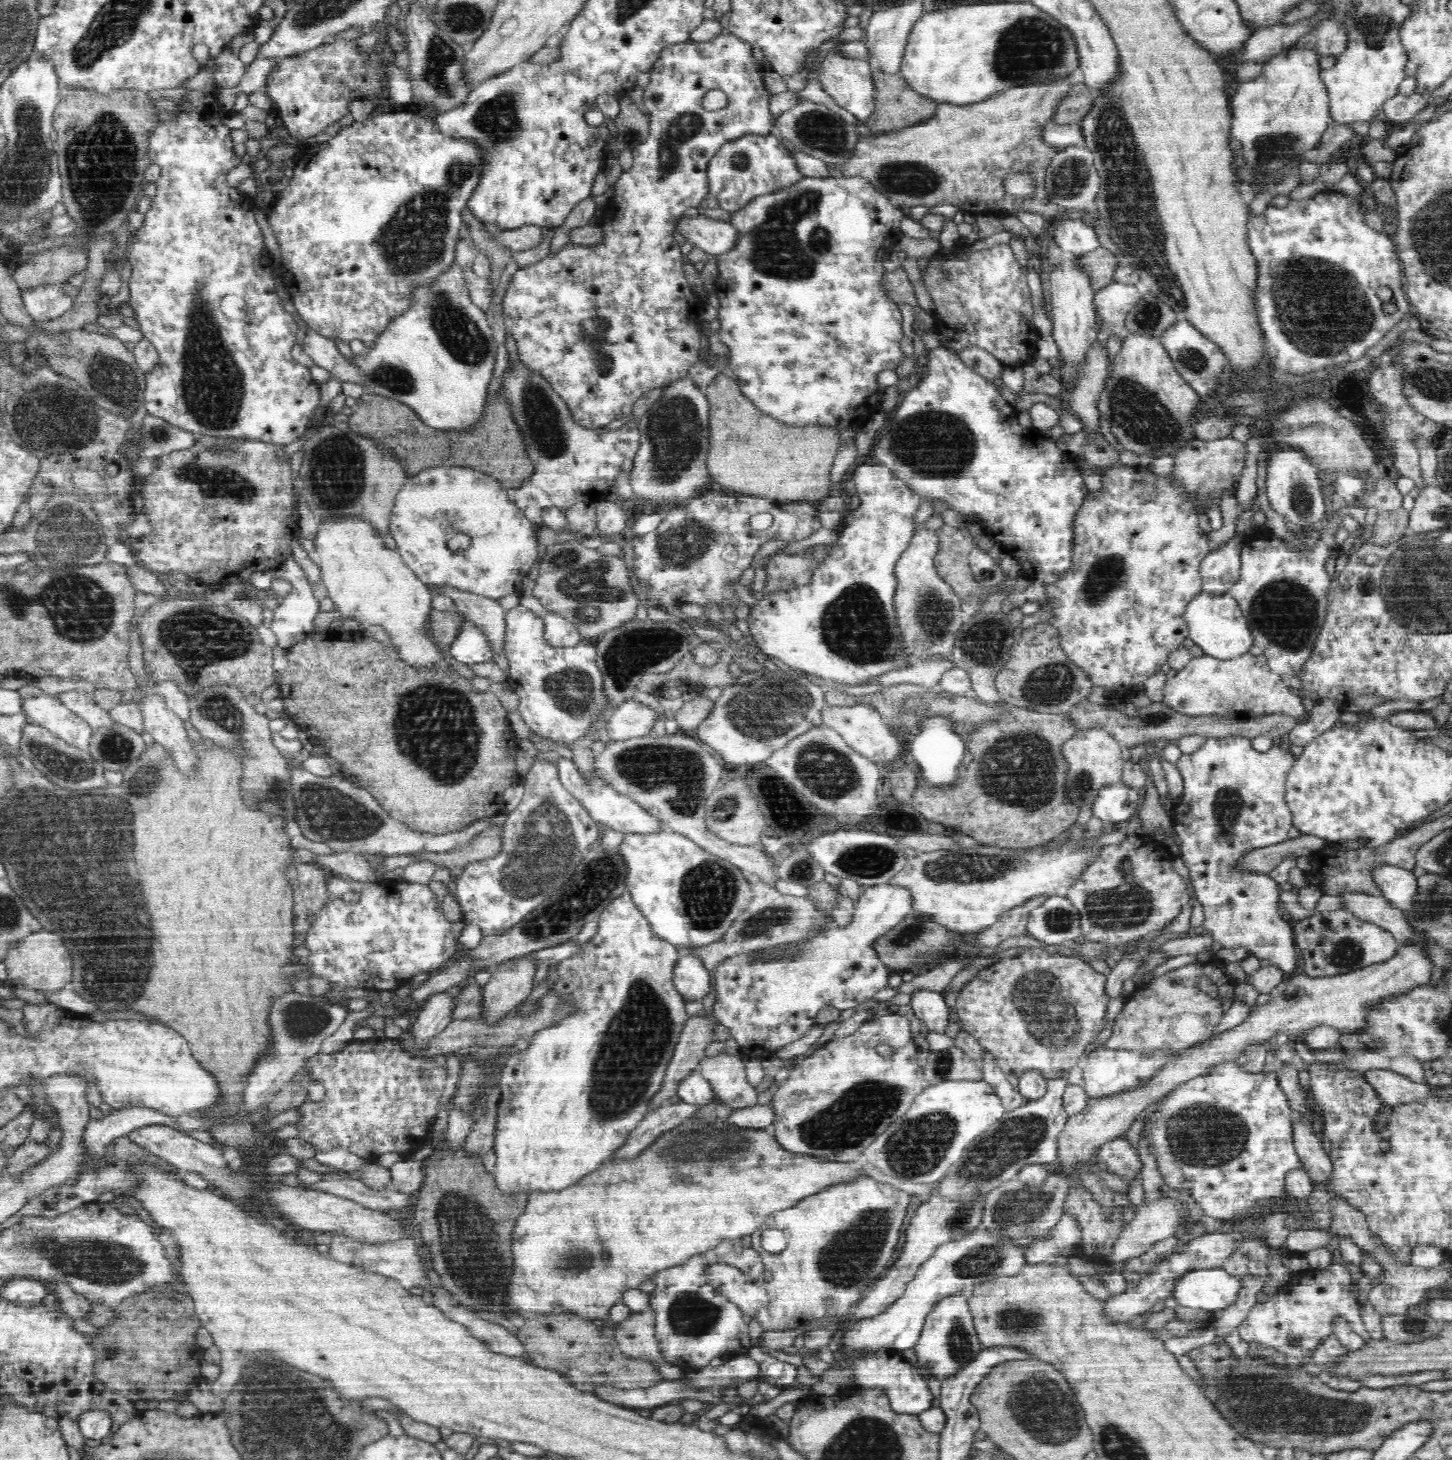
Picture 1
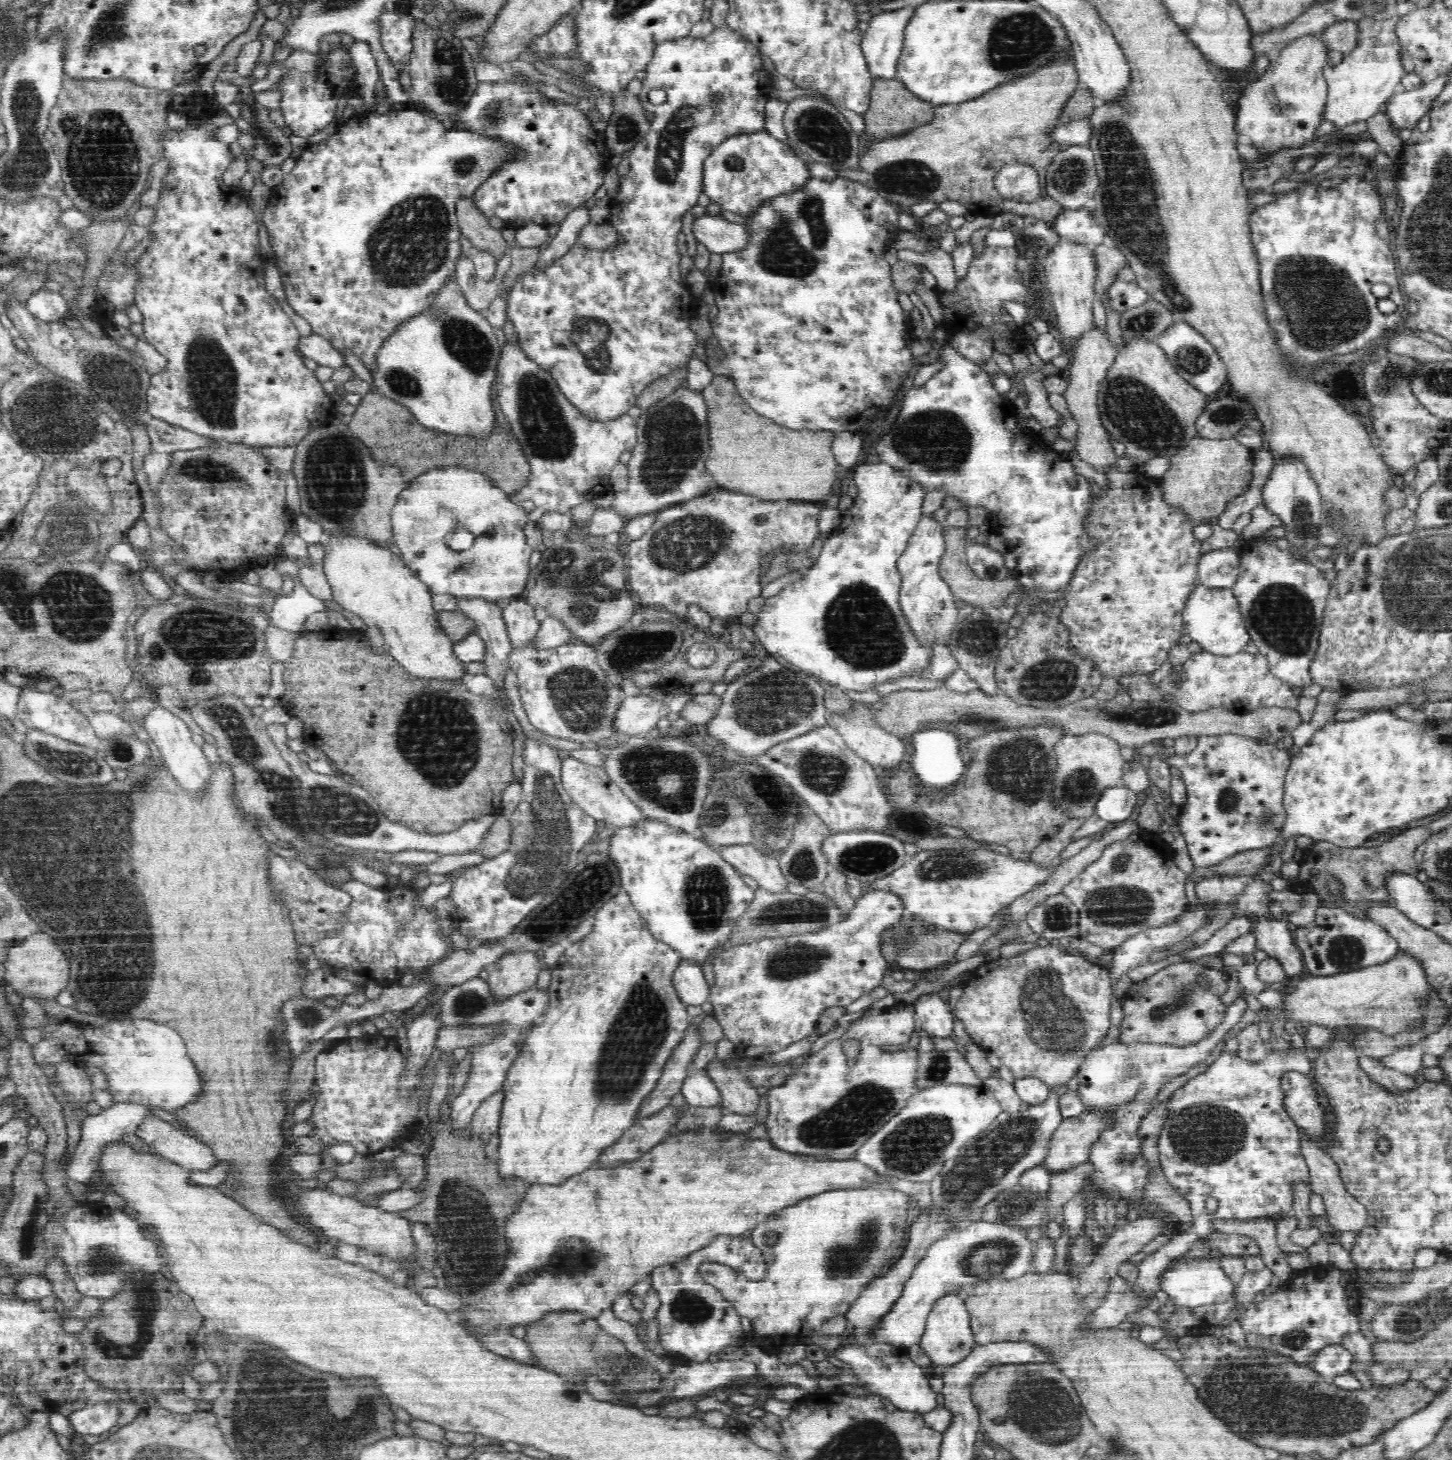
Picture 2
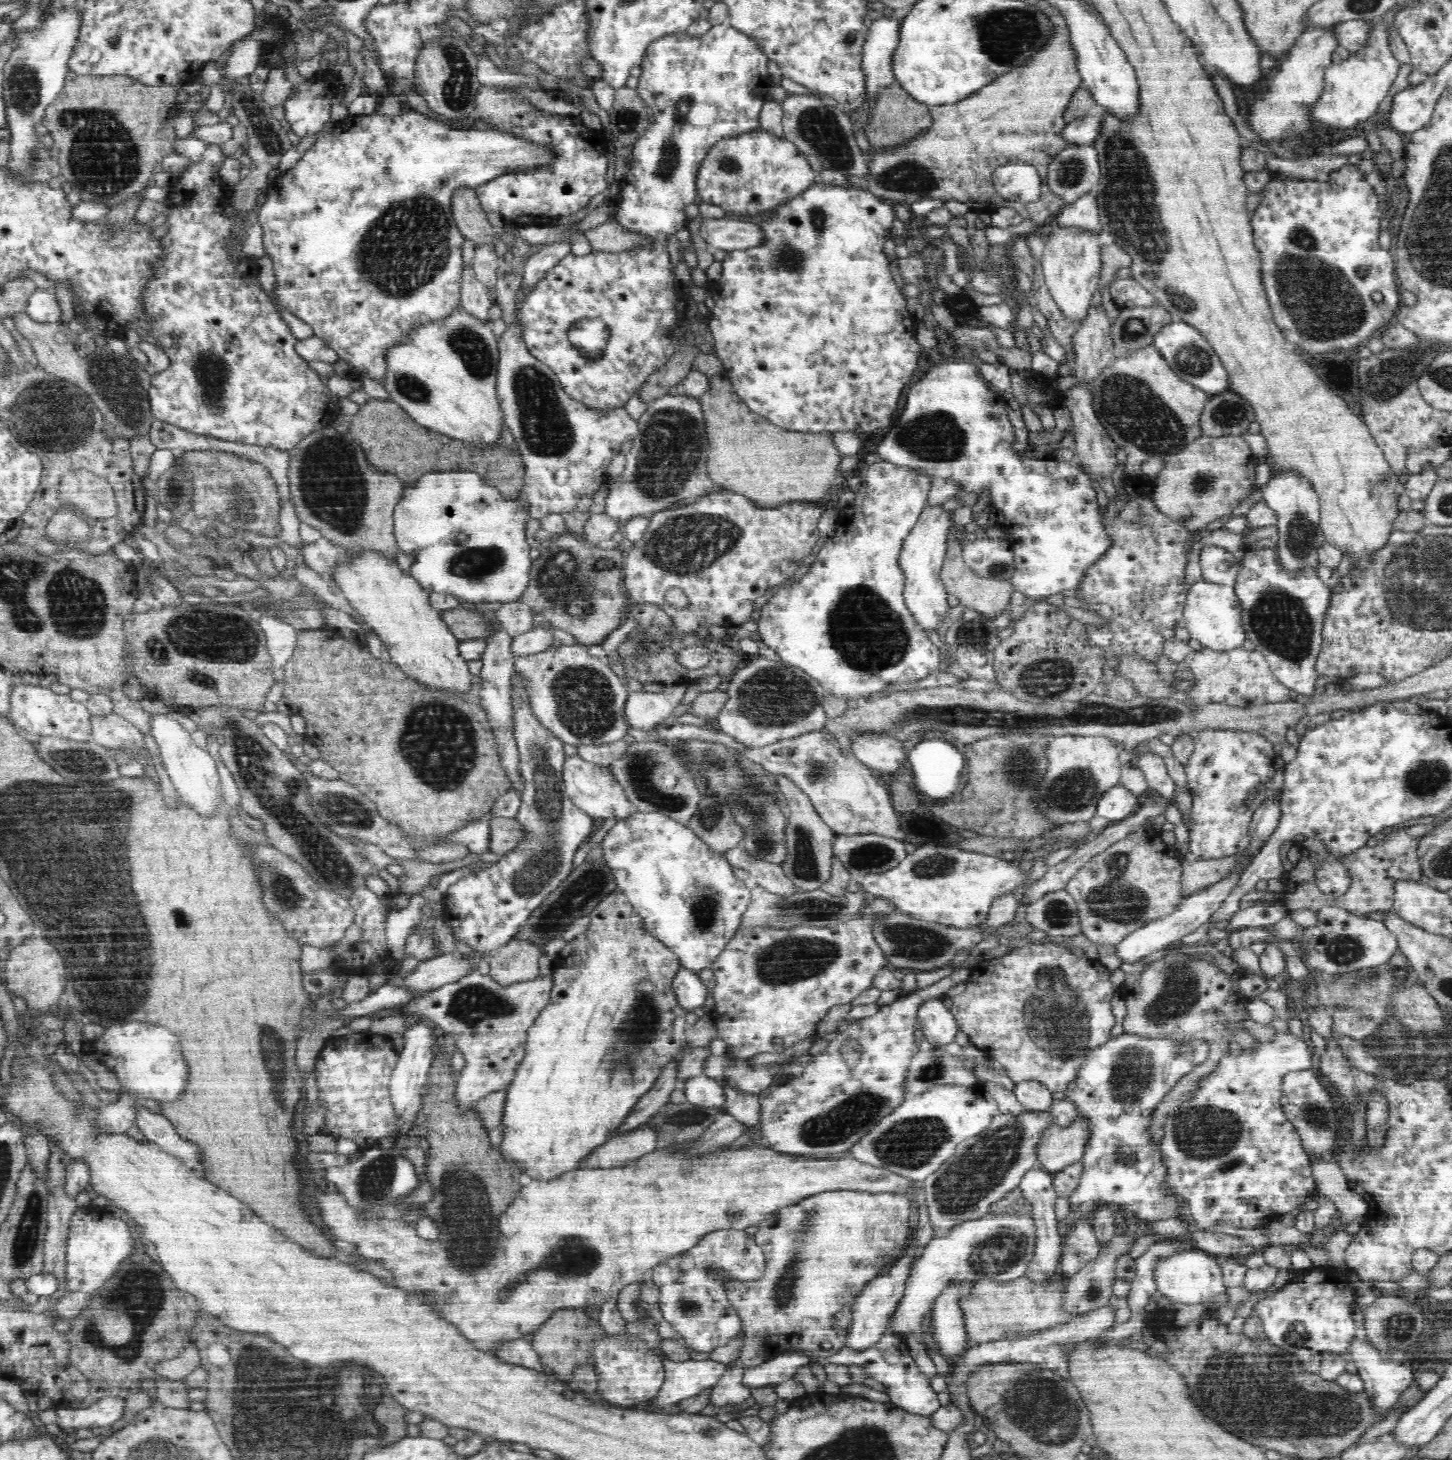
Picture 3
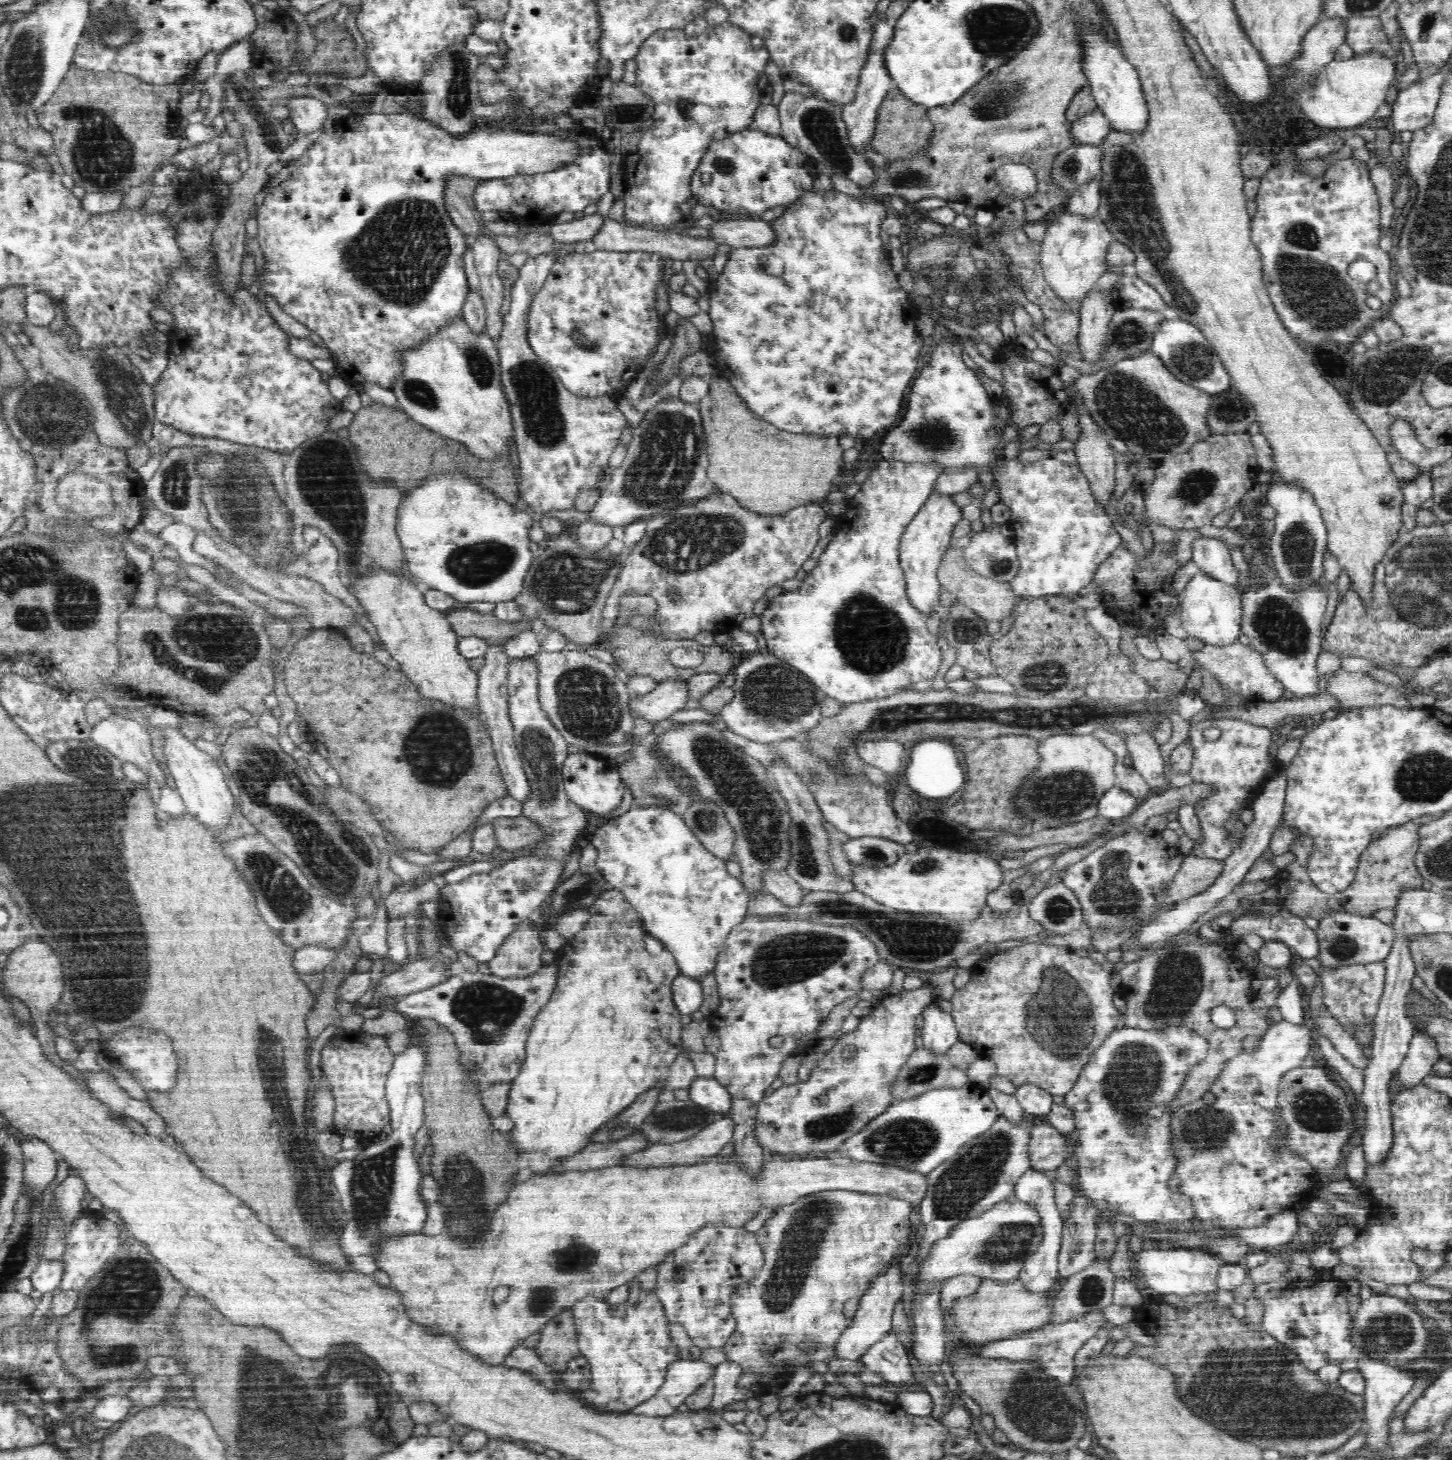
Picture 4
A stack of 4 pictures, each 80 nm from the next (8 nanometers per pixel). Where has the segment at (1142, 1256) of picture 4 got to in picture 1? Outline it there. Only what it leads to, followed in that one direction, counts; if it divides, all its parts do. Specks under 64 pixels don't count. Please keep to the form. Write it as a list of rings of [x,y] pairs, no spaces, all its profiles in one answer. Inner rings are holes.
[[[1222,1267],[1192,1270],[1178,1278],[1172,1296],[1178,1306],[1220,1312],[1238,1300],[1241,1277],[1228,1274]]]

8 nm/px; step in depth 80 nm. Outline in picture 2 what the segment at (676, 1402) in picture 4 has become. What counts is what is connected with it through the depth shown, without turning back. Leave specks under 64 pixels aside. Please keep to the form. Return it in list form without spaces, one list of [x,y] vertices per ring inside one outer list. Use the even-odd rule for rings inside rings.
[[[719,1359],[719,1361],[713,1363],[710,1361],[676,1363],[669,1376],[663,1379],[663,1396],[665,1396],[667,1402],[684,1398],[698,1398],[699,1394],[712,1393],[714,1389],[723,1388],[737,1379],[751,1381],[757,1376],[756,1369],[756,1365],[746,1359],[732,1361]]]

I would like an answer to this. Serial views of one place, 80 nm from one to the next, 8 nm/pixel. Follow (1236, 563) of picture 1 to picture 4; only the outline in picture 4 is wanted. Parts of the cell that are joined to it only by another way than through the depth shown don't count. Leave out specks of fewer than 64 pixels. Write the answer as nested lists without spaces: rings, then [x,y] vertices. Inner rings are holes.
[[[1199,537],[1193,542],[1193,561],[1201,572],[1228,584],[1237,585],[1238,570],[1232,563],[1229,546],[1210,537]]]

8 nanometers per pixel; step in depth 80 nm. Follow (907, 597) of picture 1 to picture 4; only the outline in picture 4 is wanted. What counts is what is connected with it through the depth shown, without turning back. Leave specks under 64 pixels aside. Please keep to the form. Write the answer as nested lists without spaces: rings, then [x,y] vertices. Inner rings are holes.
[[[932,490],[922,509],[911,518],[910,524],[906,526],[899,544],[899,563],[904,571],[906,594],[914,607],[920,609],[926,617],[934,611],[943,613],[943,608],[939,605],[942,588],[936,572],[951,544],[954,525],[962,519],[962,508],[953,502],[952,495],[952,493]]]

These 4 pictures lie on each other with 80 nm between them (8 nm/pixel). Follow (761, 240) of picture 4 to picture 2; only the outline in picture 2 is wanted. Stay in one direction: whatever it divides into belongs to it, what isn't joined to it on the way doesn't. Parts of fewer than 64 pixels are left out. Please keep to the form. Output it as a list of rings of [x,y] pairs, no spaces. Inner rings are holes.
[[[720,214],[695,216],[692,232],[696,241],[705,246],[710,253],[724,255],[736,252],[749,246],[753,240],[751,230],[747,226],[732,224]]]

